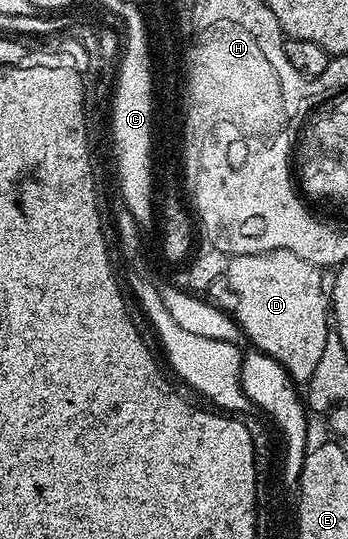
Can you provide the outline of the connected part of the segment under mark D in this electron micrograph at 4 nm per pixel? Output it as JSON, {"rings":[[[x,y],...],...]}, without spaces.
{"rings":[[[286,249],[270,253],[230,256],[229,286],[235,298],[235,320],[241,332],[254,350],[273,357],[289,373],[296,383],[307,383],[315,373],[315,366],[327,347],[327,335],[331,332],[331,313],[327,308],[327,288],[321,282],[322,270],[307,259]]]}

